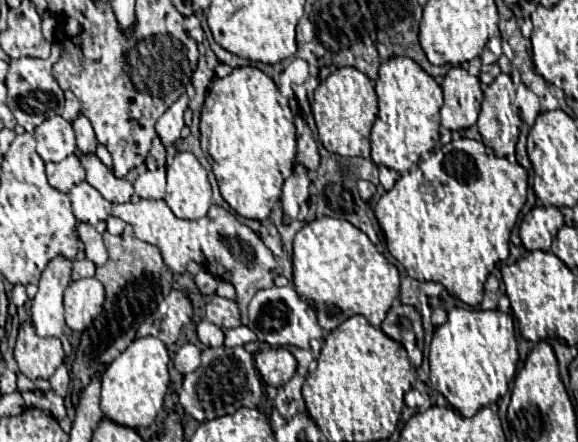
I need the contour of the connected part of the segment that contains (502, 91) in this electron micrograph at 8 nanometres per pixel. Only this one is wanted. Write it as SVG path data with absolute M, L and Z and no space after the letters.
M501 73L497 75L497 79L487 85L483 89L483 103L481 103L481 113L477 120L477 129L481 134L483 143L487 147L491 147L495 151L497 157L511 157L515 155L515 143L519 137L519 125L521 125L521 117L519 117L519 109L513 103L513 91L507 87L513 85L511 77Z

